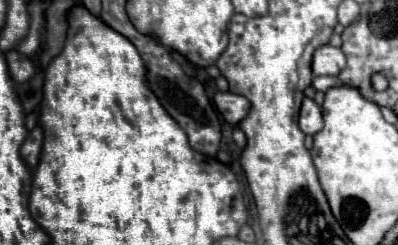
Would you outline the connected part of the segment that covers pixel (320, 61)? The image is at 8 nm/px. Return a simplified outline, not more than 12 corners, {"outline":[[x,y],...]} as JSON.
{"outline":[[341,48],[313,52],[313,76],[337,76],[345,68]]}

